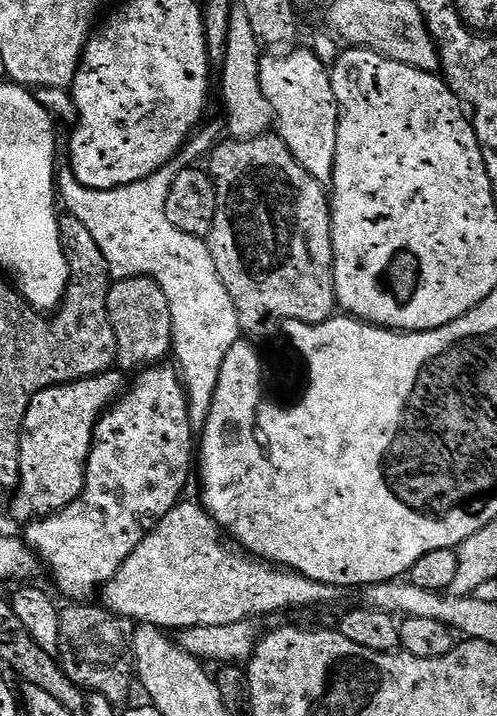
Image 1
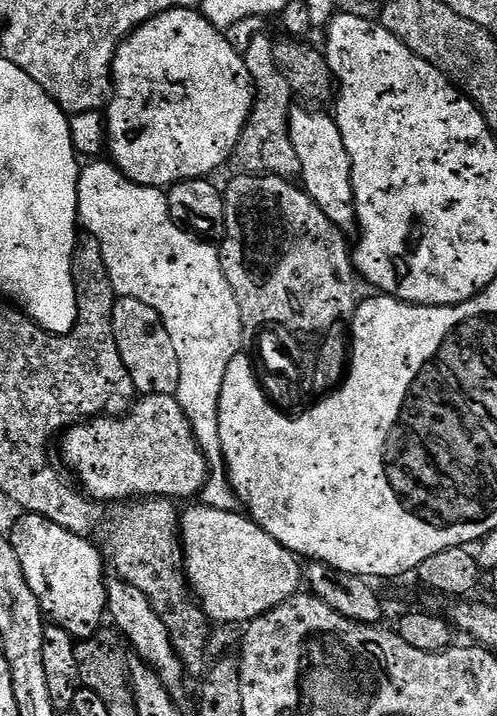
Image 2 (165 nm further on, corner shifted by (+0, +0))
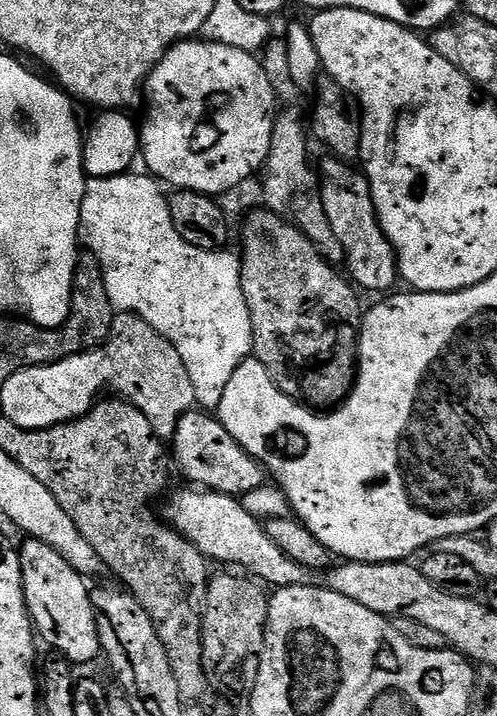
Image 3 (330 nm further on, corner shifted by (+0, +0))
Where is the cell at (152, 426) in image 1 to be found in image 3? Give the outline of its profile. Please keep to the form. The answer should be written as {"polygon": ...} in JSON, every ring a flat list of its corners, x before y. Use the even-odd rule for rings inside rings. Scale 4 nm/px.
{"polygon":[[28,538,23,541,24,545,19,545,20,569,22,570,22,582,24,583,24,601,28,607,28,614,32,617,32,623,39,639,44,640,52,648,57,648,59,655,73,665,88,664,97,655,101,655,100,639,96,629,96,611,92,605,90,595,90,584,80,573,75,572,46,542]]}

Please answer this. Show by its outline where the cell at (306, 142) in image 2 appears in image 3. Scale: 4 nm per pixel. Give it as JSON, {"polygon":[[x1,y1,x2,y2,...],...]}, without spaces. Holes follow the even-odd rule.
{"polygon":[[328,158,328,161,326,161,325,164,321,166,321,168,318,168,318,187,320,190,320,197,322,198,322,206,326,206,326,218,330,218,330,226,334,230,334,235,338,237,338,242,342,242,342,246,344,247,344,259,346,261,347,275,351,277,351,279,355,281,355,283,359,285,361,289,363,289,362,287,364,287,365,290,368,292,385,291,384,293,387,293,389,290,392,290,392,289,387,290,387,288,392,288,395,286,395,284,398,284,398,269,396,267,396,251,392,248,392,243,388,241,384,231,380,229,380,223,378,222,378,218,376,217,376,207,374,206,374,202,372,201,372,191,370,190,370,186,368,185,368,177,361,174,359,171,357,171,357,169,356,169,356,172,357,172,356,173,355,170,352,168,355,168,355,167,353,167,351,163,338,160,335,158]]}

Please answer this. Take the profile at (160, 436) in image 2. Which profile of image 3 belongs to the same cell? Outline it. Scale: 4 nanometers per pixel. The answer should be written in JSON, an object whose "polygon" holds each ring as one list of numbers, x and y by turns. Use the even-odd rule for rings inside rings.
{"polygon":[[204,410,187,412,180,419,170,438,170,456,176,459,177,470,188,479,185,481,201,490,243,498,266,484,263,466,230,436,230,430,215,415]]}

